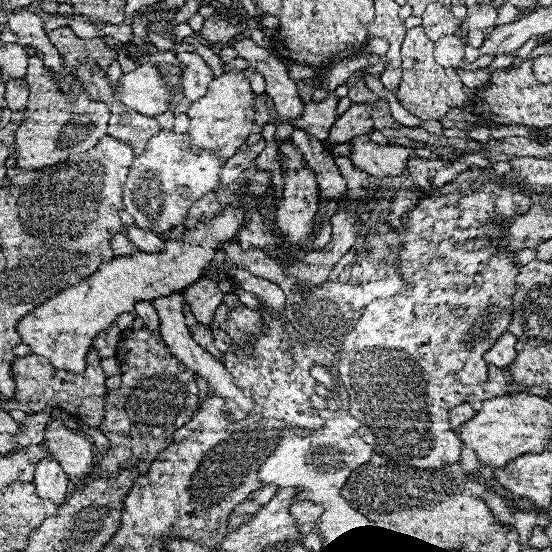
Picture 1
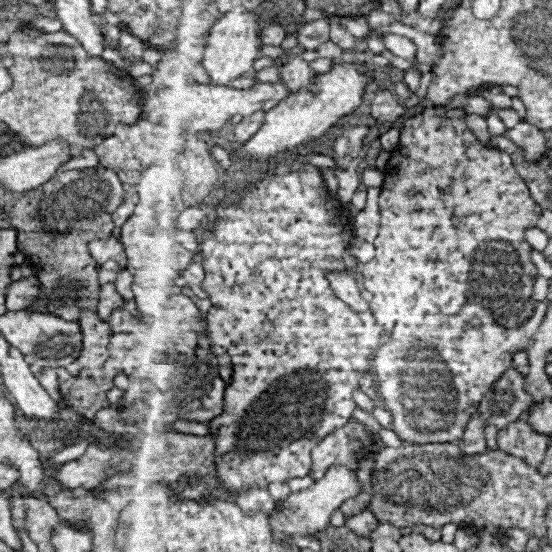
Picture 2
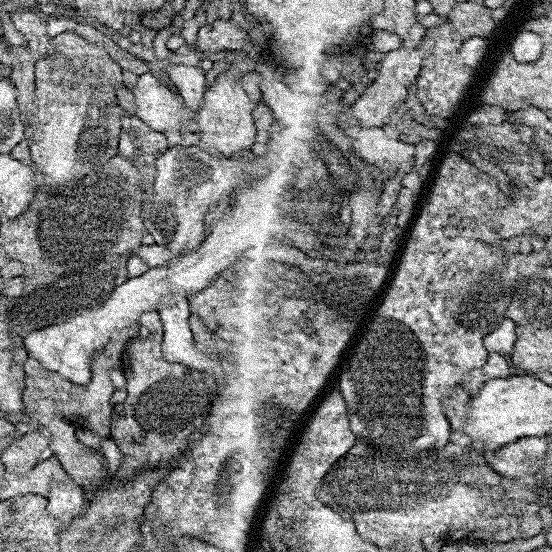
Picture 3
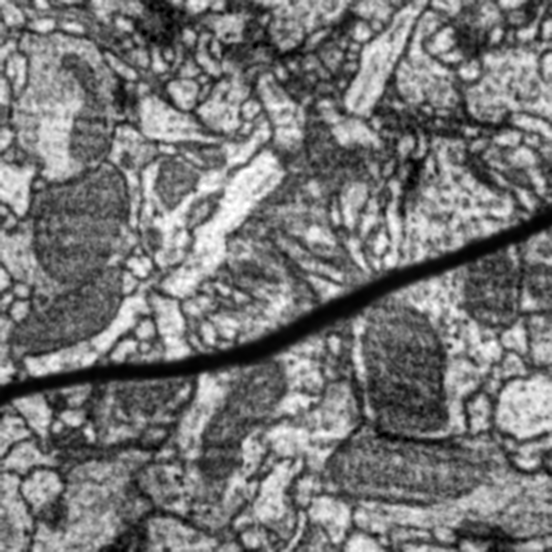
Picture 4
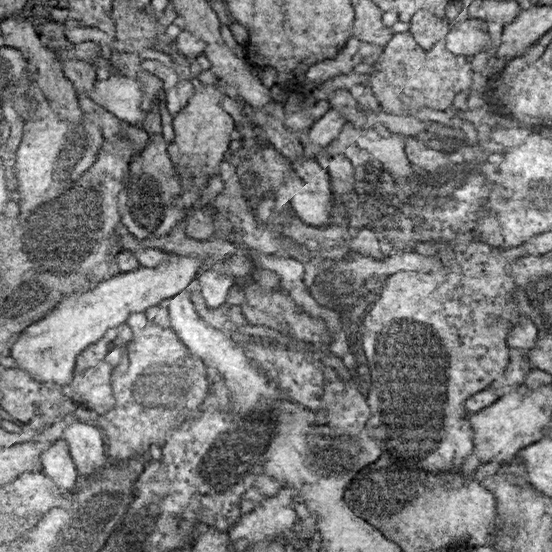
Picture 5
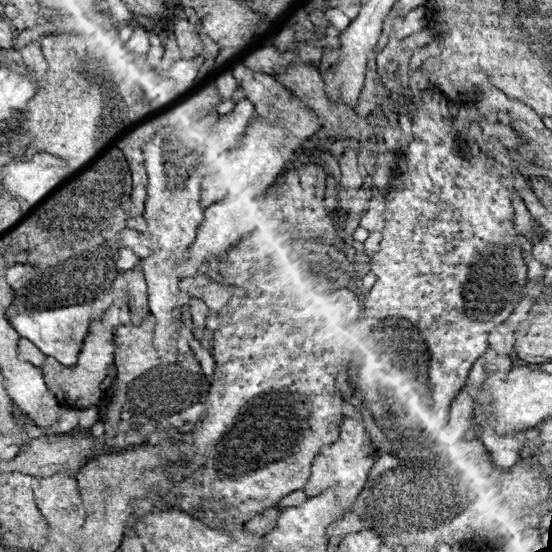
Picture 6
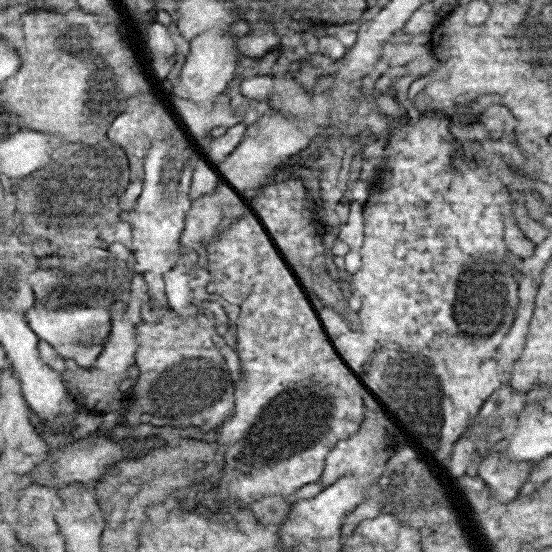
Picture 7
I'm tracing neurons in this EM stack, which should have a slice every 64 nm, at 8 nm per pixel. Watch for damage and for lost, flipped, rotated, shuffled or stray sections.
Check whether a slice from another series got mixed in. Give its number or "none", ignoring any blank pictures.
none

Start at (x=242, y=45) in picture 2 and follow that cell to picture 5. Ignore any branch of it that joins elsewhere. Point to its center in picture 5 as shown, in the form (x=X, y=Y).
(x=201, y=141)

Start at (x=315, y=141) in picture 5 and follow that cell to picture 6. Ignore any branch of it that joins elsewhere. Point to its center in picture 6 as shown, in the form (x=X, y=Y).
(x=363, y=35)

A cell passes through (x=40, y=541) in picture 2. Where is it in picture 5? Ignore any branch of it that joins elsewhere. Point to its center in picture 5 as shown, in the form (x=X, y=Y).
(x=17, y=506)

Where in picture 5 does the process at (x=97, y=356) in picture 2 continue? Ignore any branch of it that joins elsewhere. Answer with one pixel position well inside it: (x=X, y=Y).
(x=23, y=399)

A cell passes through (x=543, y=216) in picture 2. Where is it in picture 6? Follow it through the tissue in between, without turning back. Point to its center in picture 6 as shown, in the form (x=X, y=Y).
(x=522, y=187)

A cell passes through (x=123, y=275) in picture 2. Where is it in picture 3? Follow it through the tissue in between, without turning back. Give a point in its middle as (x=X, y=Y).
(x=151, y=320)

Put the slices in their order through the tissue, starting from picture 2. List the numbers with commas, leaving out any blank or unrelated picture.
2, 7, 6, 4, 3, 1, 5

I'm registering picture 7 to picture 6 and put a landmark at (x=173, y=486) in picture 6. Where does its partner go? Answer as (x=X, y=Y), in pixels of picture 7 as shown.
(x=191, y=490)

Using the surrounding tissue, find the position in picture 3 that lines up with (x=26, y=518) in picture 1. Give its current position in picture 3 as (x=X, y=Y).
(x=40, y=531)

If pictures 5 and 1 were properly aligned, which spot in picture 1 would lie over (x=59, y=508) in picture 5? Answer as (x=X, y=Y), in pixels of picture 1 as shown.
(x=50, y=519)

